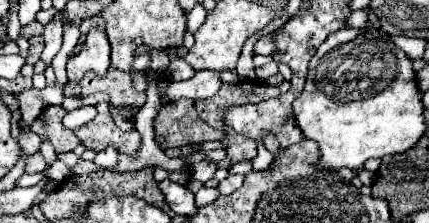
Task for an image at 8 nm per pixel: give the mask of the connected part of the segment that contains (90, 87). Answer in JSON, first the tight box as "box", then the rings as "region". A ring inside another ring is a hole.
{"box":[81,66,145,118],"region":[[[115,66],[109,68],[109,74],[105,74],[105,78],[97,78],[97,74],[93,74],[93,72],[85,74],[83,80],[81,80],[81,86],[83,86],[81,96],[93,94],[93,90],[107,92],[111,96],[113,106],[117,106],[125,118],[131,118],[133,114],[123,110],[123,108],[127,108],[127,106],[143,106],[145,104],[145,92],[137,92],[131,86],[131,74],[121,72]]]}

